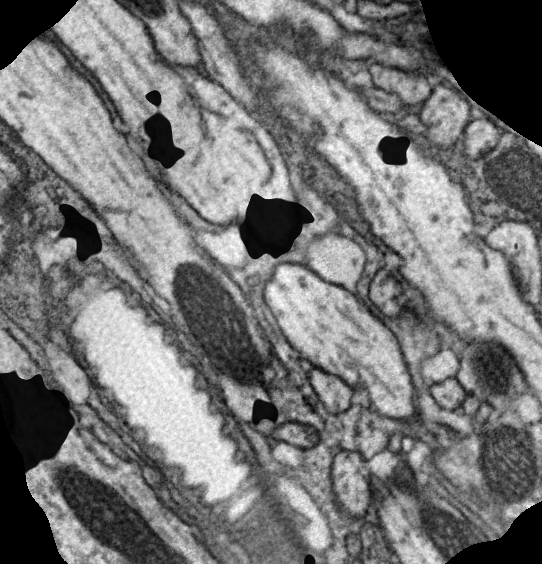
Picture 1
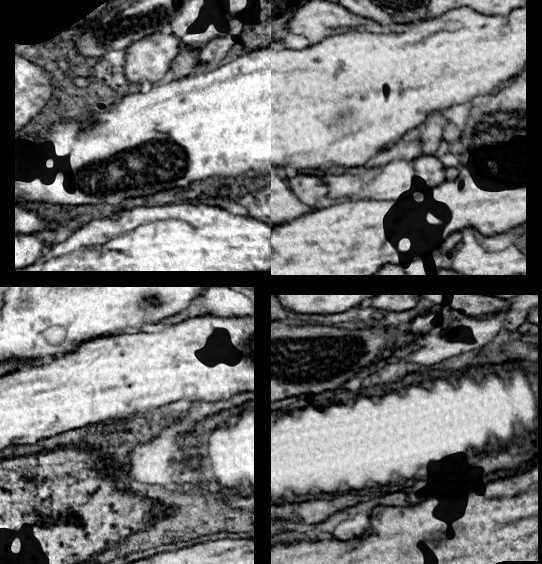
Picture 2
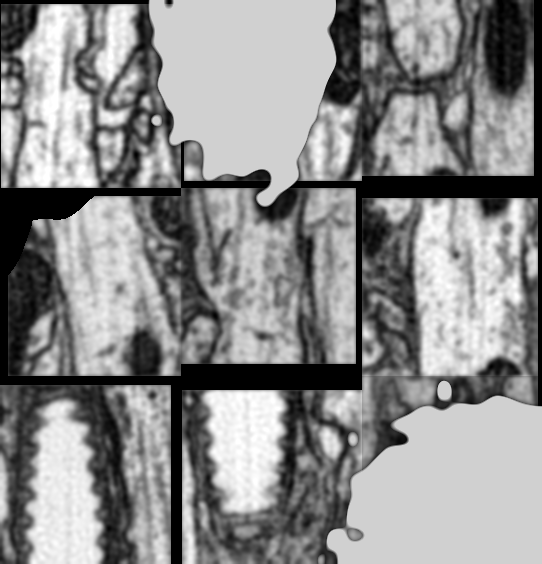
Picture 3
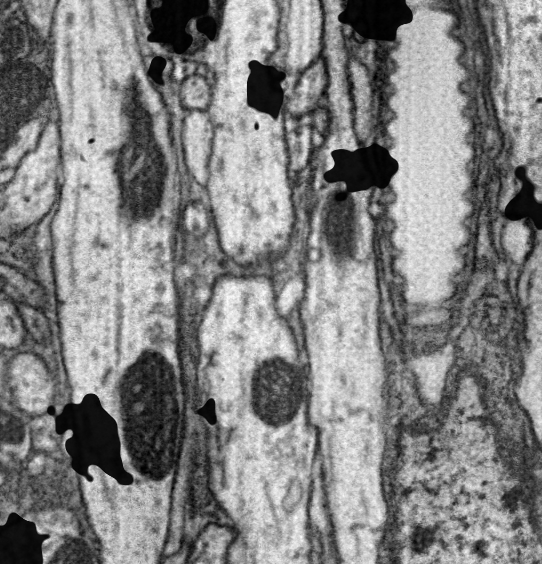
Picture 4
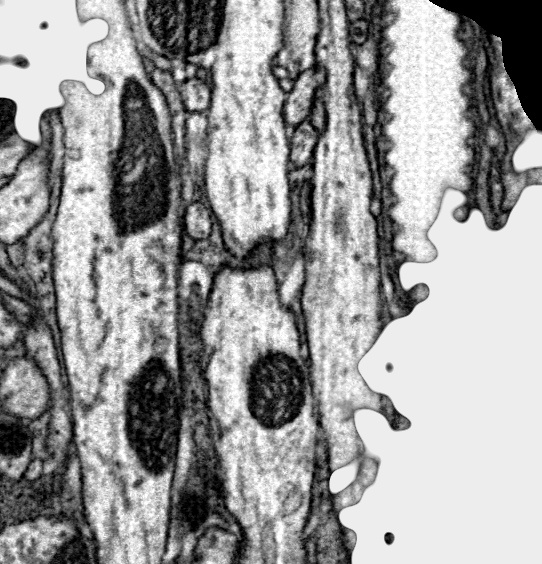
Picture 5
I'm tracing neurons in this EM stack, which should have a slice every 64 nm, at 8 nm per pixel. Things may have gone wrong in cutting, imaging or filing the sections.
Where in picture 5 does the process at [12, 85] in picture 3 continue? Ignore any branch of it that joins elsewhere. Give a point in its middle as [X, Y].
[197, 97]

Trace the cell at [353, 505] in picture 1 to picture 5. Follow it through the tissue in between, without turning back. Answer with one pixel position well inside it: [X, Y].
[298, 106]

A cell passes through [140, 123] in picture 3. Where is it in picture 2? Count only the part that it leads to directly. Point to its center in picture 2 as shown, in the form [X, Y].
[424, 323]

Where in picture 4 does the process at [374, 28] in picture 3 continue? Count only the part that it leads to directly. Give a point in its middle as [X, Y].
[195, 219]

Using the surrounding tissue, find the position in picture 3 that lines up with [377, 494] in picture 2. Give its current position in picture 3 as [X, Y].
[297, 413]

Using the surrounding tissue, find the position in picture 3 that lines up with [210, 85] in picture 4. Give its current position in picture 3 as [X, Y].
[24, 84]

